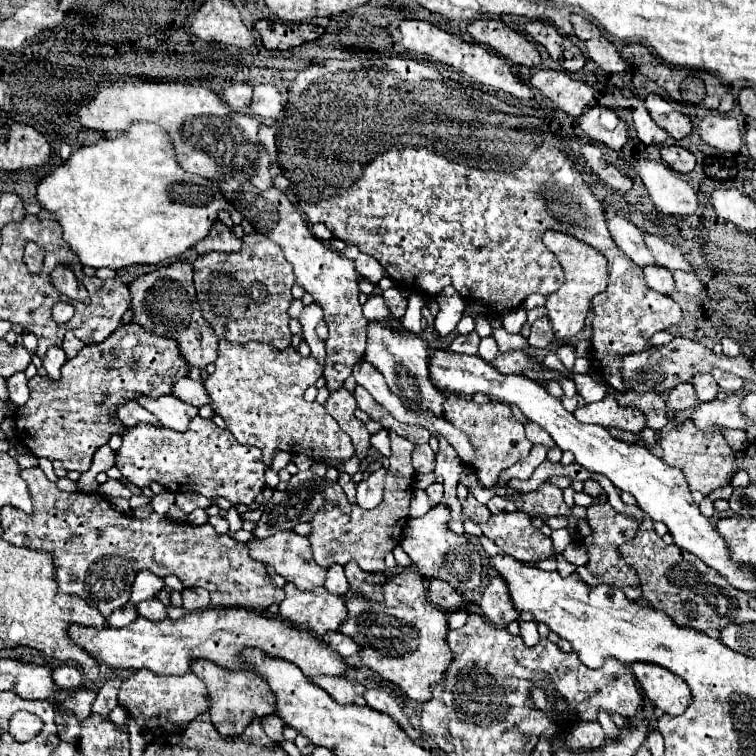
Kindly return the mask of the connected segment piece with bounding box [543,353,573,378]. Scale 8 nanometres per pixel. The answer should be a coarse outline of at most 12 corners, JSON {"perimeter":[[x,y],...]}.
{"perimeter":[[551,353],[543,360],[543,364],[552,370],[572,377],[555,353]]}

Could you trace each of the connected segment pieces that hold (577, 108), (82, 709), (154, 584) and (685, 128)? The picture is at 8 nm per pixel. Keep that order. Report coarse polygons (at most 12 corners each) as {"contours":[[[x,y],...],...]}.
{"contours":[[[555,70],[537,71],[529,82],[556,108],[583,113],[593,86]],[[81,688],[69,700],[55,704],[83,722],[91,716],[97,688]],[[143,570],[131,588],[133,604],[157,596],[163,578]],[[657,94],[647,96],[655,124],[683,140],[693,128],[691,118]]]}

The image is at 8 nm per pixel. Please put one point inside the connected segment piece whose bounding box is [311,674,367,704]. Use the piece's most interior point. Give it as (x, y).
(342, 690)

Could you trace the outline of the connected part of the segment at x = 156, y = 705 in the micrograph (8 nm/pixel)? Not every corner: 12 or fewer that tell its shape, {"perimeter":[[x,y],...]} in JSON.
{"perimeter":[[193,672],[123,680],[119,706],[139,728],[189,724],[209,710]]}

